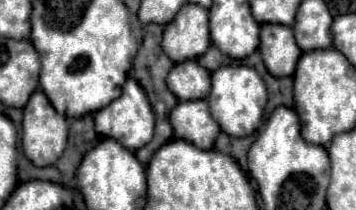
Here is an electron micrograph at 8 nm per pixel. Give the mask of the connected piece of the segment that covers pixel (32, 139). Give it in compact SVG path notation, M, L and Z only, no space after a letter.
M41 90L31 94L23 108L21 146L35 166L51 166L57 162L67 144L67 118L57 114Z

